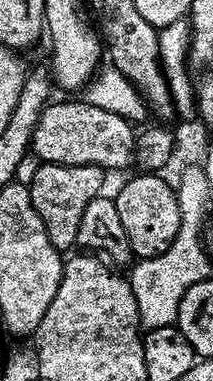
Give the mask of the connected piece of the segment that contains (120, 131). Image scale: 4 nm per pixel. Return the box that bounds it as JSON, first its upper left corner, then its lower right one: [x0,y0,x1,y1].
[32,100,135,172]

